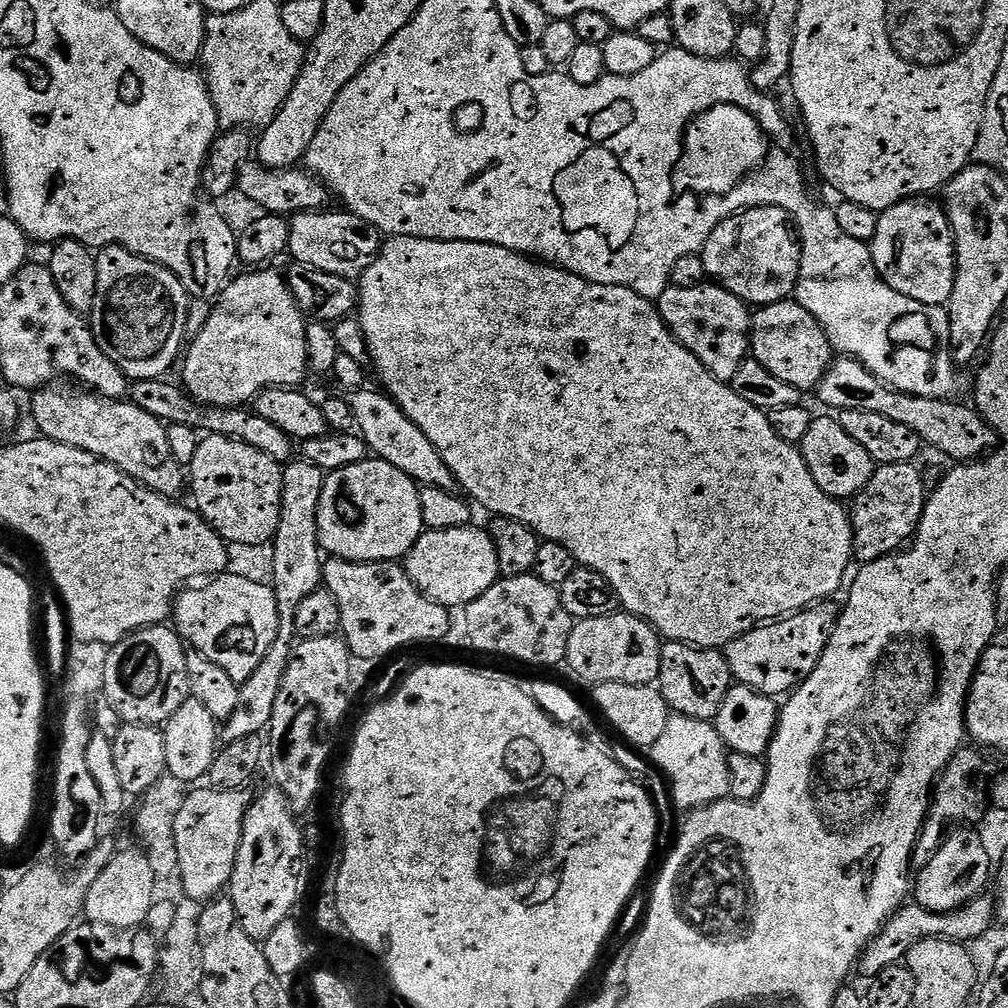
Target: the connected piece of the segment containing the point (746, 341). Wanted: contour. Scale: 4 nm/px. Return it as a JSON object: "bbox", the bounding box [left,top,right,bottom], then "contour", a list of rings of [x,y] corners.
{"bbox":[658,282,753,382],"contour":[[[705,282],[698,286],[669,286],[658,301],[660,317],[675,336],[684,344],[714,378],[731,382],[744,360],[750,356],[753,313],[749,305],[721,284]]]}

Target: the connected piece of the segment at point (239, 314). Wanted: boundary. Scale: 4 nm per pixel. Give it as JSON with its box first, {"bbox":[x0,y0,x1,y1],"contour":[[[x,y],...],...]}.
{"bbox":[183,270,309,408],"contour":[[[248,270],[245,276],[237,275],[213,303],[212,317],[206,326],[195,333],[196,340],[187,345],[183,357],[183,387],[199,404],[214,408],[238,408],[248,406],[268,388],[291,388],[300,386],[304,375],[309,375],[308,324],[288,288],[287,279],[272,270]]]}

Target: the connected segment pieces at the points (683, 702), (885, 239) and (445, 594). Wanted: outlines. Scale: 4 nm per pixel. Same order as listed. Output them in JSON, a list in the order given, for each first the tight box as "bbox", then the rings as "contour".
[{"bbox":[658,642,734,721],"contour":[[[675,642],[663,645],[658,687],[675,715],[715,721],[718,710],[722,710],[722,702],[726,702],[726,694],[733,686],[734,677],[723,651]]]},{"bbox":[872,198,956,305],"contour":[[[913,198],[880,213],[878,234],[872,243],[872,261],[878,274],[898,294],[923,304],[947,305],[956,277],[956,239],[948,214],[932,198]]]},{"bbox":[406,527,501,609],"contour":[[[476,527],[437,532],[426,530],[406,557],[406,571],[418,590],[446,609],[463,609],[501,579],[494,542],[483,527]]]}]

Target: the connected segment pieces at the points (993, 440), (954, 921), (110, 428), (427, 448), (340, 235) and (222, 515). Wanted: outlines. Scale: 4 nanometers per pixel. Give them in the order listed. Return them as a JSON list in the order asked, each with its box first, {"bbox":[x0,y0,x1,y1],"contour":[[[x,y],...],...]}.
[{"bbox":[818,358,998,462],"contour":[[[847,358],[833,359],[831,367],[828,368],[828,373],[825,374],[824,380],[820,383],[818,395],[820,395],[821,402],[828,407],[825,409],[835,410],[837,413],[862,410],[870,414],[882,414],[882,418],[890,418],[890,422],[910,426],[910,430],[914,430],[914,434],[918,434],[927,447],[929,444],[932,448],[941,448],[950,459],[956,460],[952,462],[979,461],[981,458],[987,457],[998,444],[996,429],[985,422],[983,416],[976,411],[975,407],[968,405],[967,408],[964,404],[952,404],[956,402],[949,402],[948,400],[918,398],[905,392],[899,392],[888,384],[883,384],[877,376],[870,374],[870,370],[866,370],[866,366],[862,366],[856,360]]]},{"bbox":[860,894,996,978],"contour":[[[990,894],[976,897],[963,908],[956,908],[950,912],[928,911],[917,904],[903,905],[888,921],[883,933],[870,943],[867,954],[861,959],[860,970],[863,970],[868,978],[875,978],[882,970],[901,963],[909,951],[926,937],[938,937],[963,944],[979,941],[984,938],[982,936],[992,924],[995,925],[996,919],[996,899]]]},{"bbox":[32,386,186,498],"contour":[[[49,386],[39,389],[32,400],[32,416],[40,427],[39,435],[45,440],[62,442],[66,446],[74,446],[78,450],[86,450],[122,470],[130,478],[134,478],[145,488],[154,490],[158,494],[169,498],[179,497],[179,492],[186,488],[185,465],[174,458],[174,450],[170,450],[170,438],[163,420],[154,418],[154,414],[146,414],[137,404],[127,399],[107,400],[105,396],[98,396],[88,390],[71,392],[61,386]]]},{"bbox":[347,390,456,492],"contour":[[[380,390],[368,391],[353,392],[347,399],[350,406],[354,406],[356,428],[367,442],[369,453],[377,460],[390,462],[390,466],[398,466],[398,470],[416,481],[417,485],[456,492],[456,476],[450,466],[446,466],[434,442],[430,442],[430,438],[426,438],[426,434],[422,434],[422,430],[418,430],[418,426],[414,426],[410,418],[406,418],[406,414],[392,401],[391,396]]]},{"bbox":[288,210,382,280],"contour":[[[347,210],[332,212],[300,212],[291,217],[288,252],[298,264],[305,264],[326,274],[341,276],[344,280],[356,280],[364,275],[382,247],[382,234],[370,222],[358,218]]]},{"bbox":[190,435,284,548],"contour":[[[205,435],[190,466],[190,492],[192,488],[192,496],[196,499],[195,511],[211,524],[214,532],[232,546],[245,544],[248,548],[260,548],[263,544],[264,547],[271,545],[276,538],[280,521],[283,485],[284,468],[276,464],[274,458],[266,458],[262,450],[254,450],[254,446],[246,446],[240,440],[231,440],[225,436]]]}]

